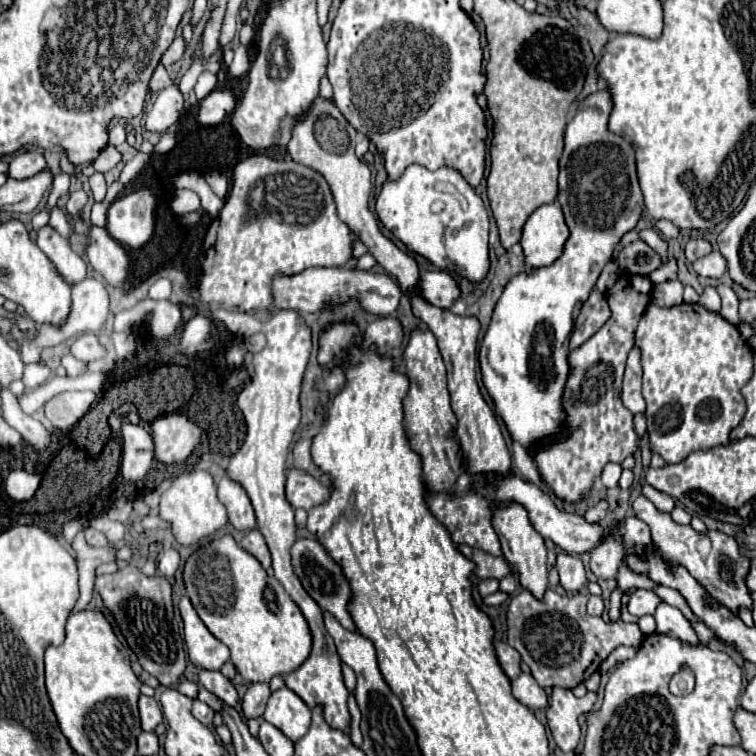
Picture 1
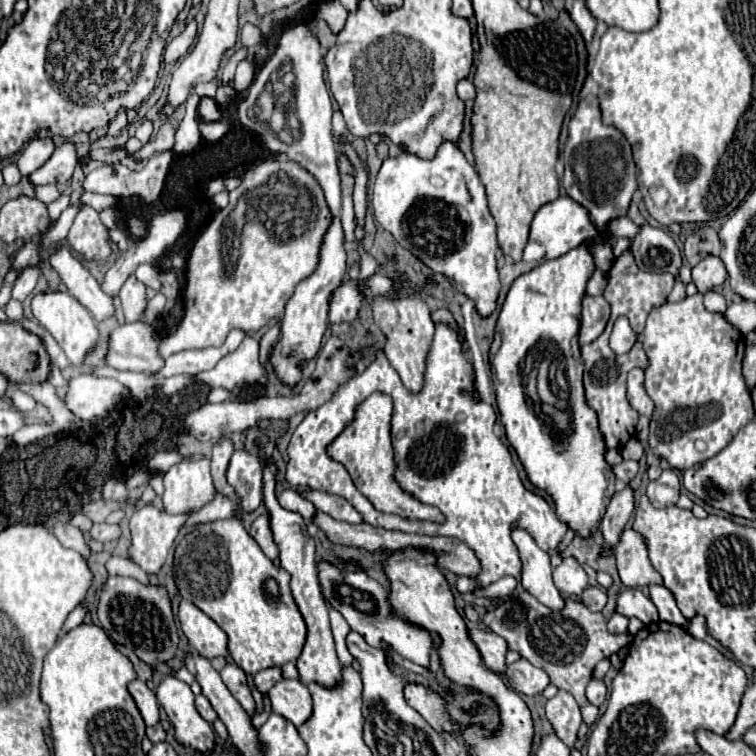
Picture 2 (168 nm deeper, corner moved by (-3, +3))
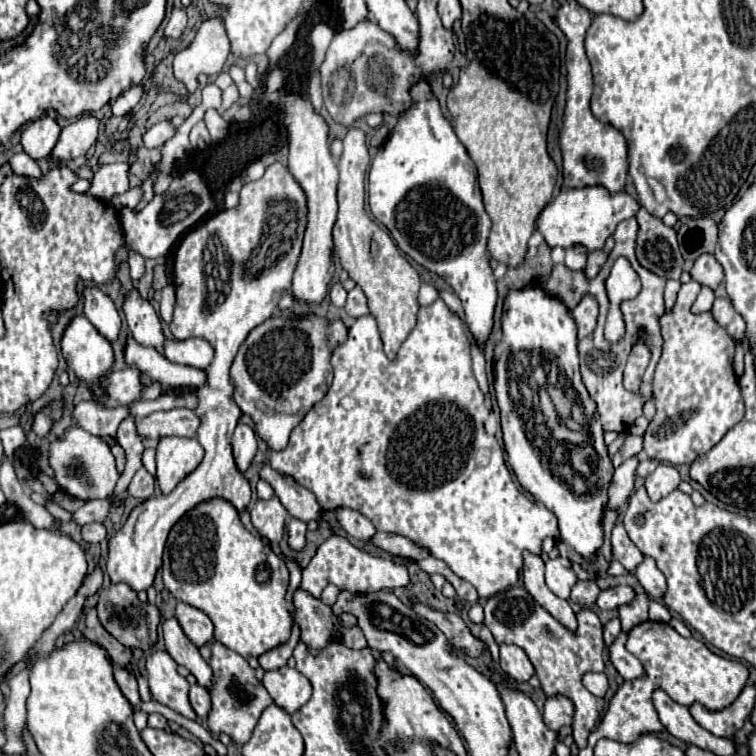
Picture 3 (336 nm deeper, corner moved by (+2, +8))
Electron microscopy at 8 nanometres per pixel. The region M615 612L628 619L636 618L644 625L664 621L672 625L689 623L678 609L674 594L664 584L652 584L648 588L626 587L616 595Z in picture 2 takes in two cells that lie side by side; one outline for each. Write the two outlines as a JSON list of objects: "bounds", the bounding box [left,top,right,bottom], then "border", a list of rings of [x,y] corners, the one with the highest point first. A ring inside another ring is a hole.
[{"bounds":[646,584,689,626],"border":[[[652,584],[646,588],[646,591],[656,606],[660,621],[679,626],[685,626],[686,623],[689,623],[678,609],[674,594],[664,587],[664,584]]]},{"bounds":[615,587,659,625],"border":[[[626,587],[618,592],[615,603],[615,612],[624,615],[627,620],[635,617],[644,625],[659,621],[659,613],[646,589]]]}]

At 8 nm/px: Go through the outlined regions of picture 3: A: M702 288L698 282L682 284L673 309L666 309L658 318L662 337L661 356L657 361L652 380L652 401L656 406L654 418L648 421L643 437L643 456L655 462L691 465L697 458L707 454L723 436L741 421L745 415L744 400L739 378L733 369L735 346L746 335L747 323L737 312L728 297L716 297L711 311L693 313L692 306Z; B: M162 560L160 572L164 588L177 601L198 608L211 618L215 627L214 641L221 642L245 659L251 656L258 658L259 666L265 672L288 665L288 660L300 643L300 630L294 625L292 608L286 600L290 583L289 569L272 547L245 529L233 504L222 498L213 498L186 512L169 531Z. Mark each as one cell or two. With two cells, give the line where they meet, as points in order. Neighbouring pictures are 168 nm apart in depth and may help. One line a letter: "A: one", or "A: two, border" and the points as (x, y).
A: two, border (711, 311), (716, 321), (737, 343)
B: two, border (294, 625), (290, 635), (283, 643), (265, 651), (258, 658)

